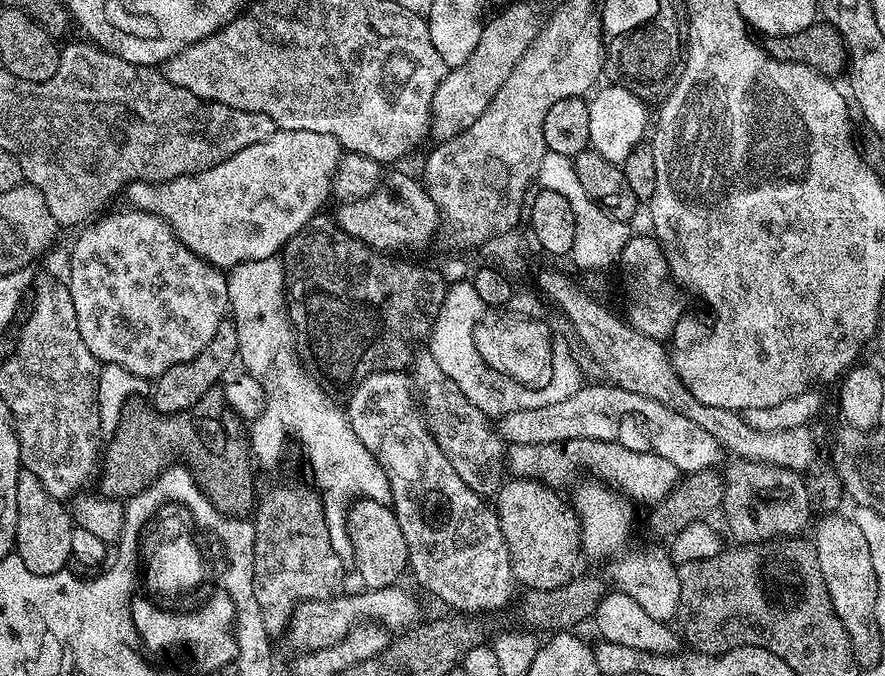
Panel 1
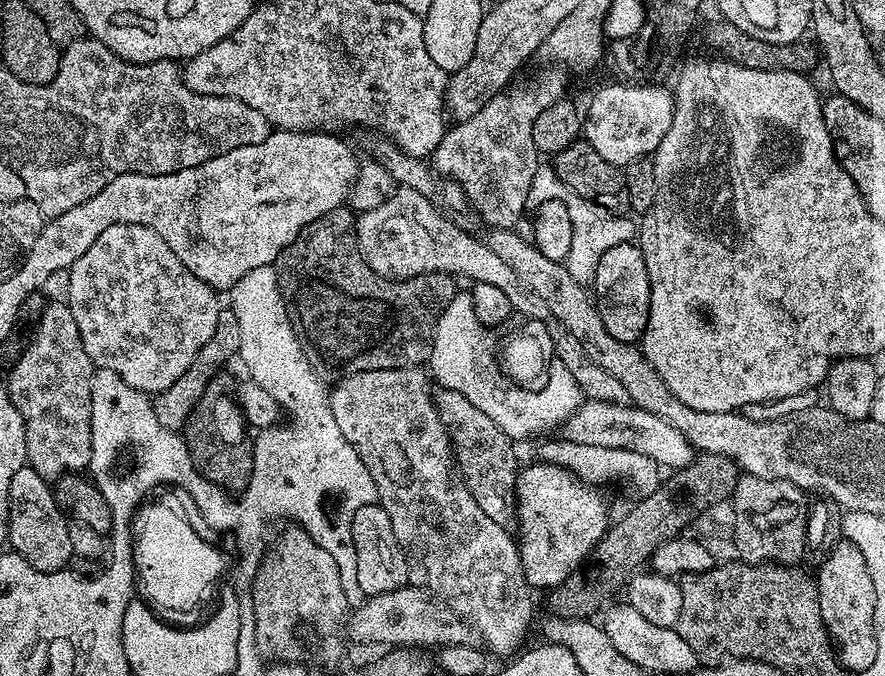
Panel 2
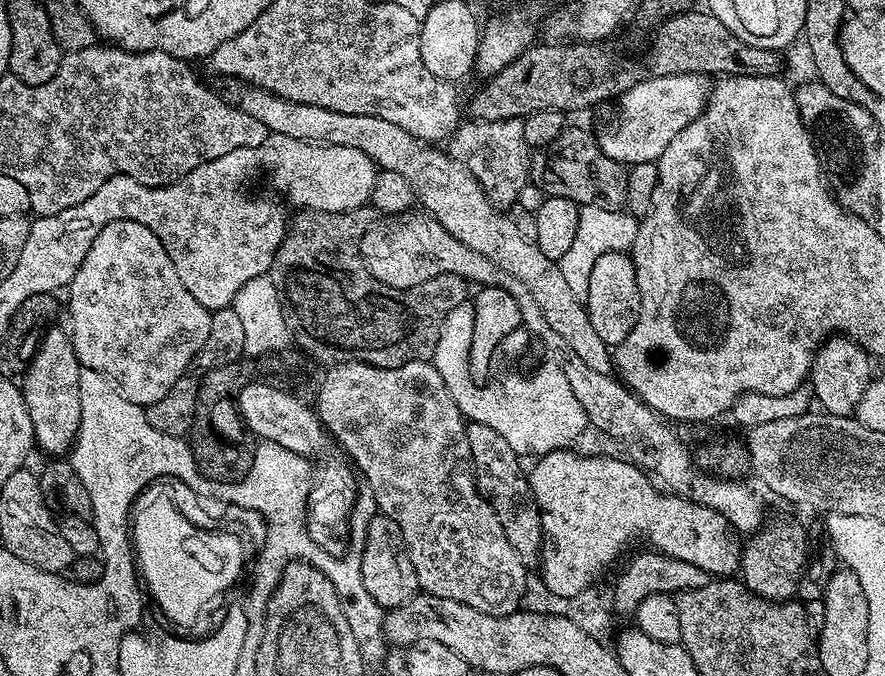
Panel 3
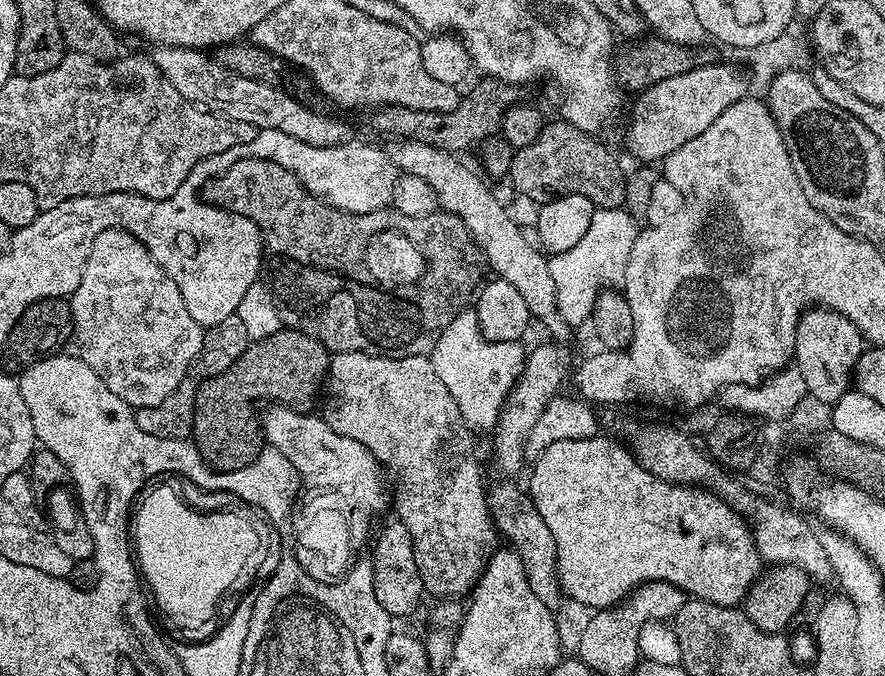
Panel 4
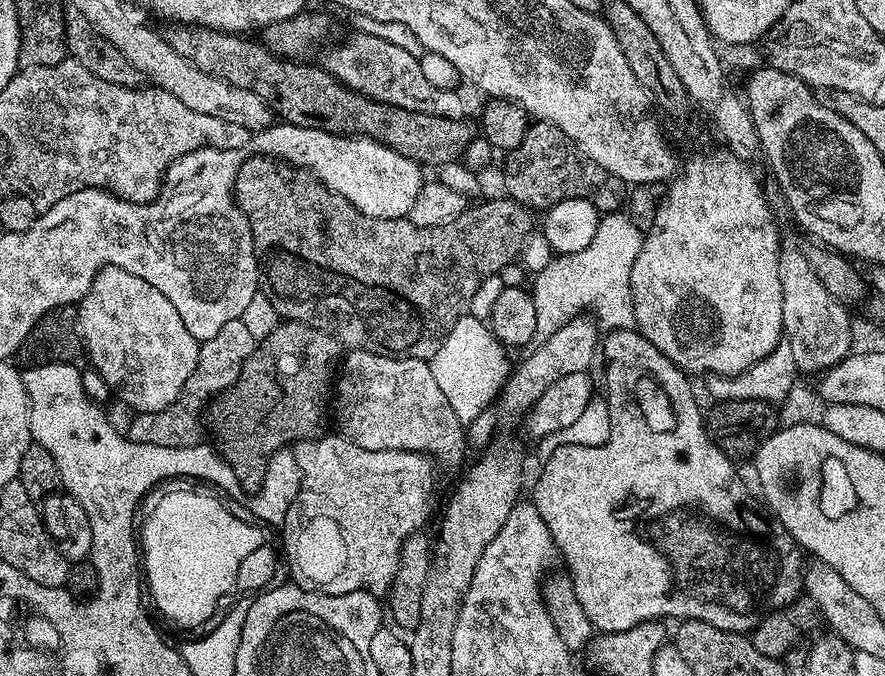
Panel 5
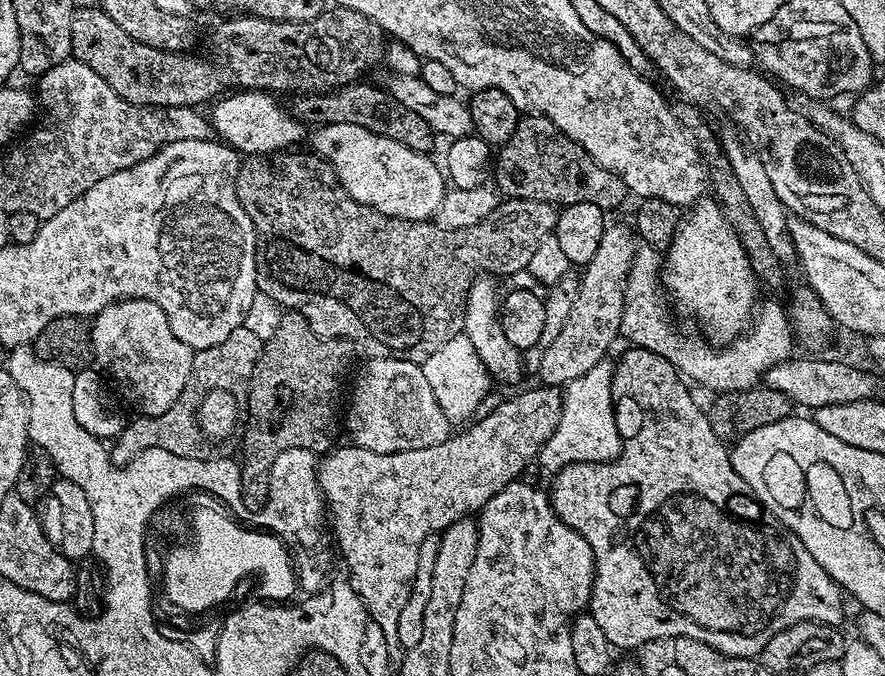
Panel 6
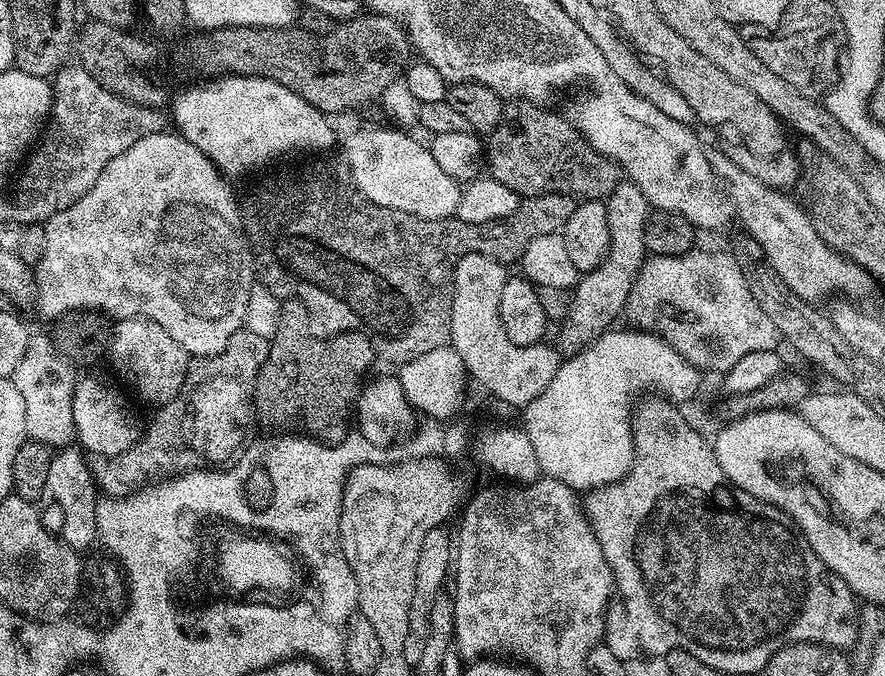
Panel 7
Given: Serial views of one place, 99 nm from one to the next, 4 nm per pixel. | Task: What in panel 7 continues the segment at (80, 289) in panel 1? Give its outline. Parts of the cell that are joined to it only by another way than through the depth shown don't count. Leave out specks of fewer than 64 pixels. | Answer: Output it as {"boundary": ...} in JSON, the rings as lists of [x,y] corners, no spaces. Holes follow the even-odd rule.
{"boundary":[[[120,318],[110,332],[107,359],[116,372],[151,406],[168,404],[182,390],[190,357],[162,326],[147,318]]]}

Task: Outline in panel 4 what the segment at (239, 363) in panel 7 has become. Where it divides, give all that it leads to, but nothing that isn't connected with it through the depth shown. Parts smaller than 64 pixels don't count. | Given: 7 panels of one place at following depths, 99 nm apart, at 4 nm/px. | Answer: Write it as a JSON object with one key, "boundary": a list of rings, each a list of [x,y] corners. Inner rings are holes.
{"boundary":[[[237,315],[226,318],[223,322],[218,322],[218,326],[207,329],[204,333],[204,348],[197,354],[196,361],[192,363],[190,369],[191,378],[183,380],[178,386],[178,390],[174,390],[174,394],[167,396],[163,402],[158,402],[158,406],[135,409],[134,415],[137,426],[142,430],[146,430],[146,434],[154,434],[154,438],[166,438],[167,440],[189,439],[194,426],[194,402],[196,401],[197,382],[209,380],[211,376],[217,376],[225,372],[231,364],[238,362],[238,358],[242,358],[242,354],[248,349],[249,343],[245,323]]]}

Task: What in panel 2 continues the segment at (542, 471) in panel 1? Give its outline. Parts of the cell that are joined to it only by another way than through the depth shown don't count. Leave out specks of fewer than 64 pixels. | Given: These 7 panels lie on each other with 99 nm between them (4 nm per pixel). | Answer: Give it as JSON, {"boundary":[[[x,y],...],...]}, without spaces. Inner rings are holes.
{"boundary":[[[560,436],[542,445],[538,454],[537,457],[543,463],[558,465],[573,476],[579,477],[584,483],[593,486],[605,486],[604,484],[608,482],[628,480],[638,492],[637,495],[645,496],[655,492],[662,482],[662,475],[660,476],[662,470],[656,460],[650,458],[648,454],[640,454],[636,448],[583,445],[570,442],[566,436]]]}

